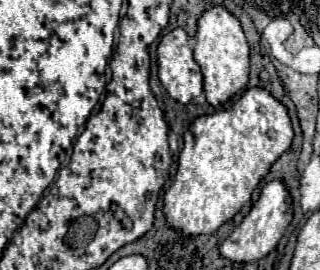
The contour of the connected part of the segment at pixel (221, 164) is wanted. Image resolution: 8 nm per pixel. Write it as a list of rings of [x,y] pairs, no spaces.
[[[249,88],[237,102],[227,110],[217,110],[211,116],[199,116],[183,136],[183,150],[179,154],[179,168],[171,188],[163,196],[163,214],[167,226],[181,230],[189,236],[213,234],[219,226],[231,220],[243,204],[251,200],[253,190],[261,178],[269,172],[271,164],[291,146],[293,128],[287,114],[287,108],[275,100],[263,88]]]

